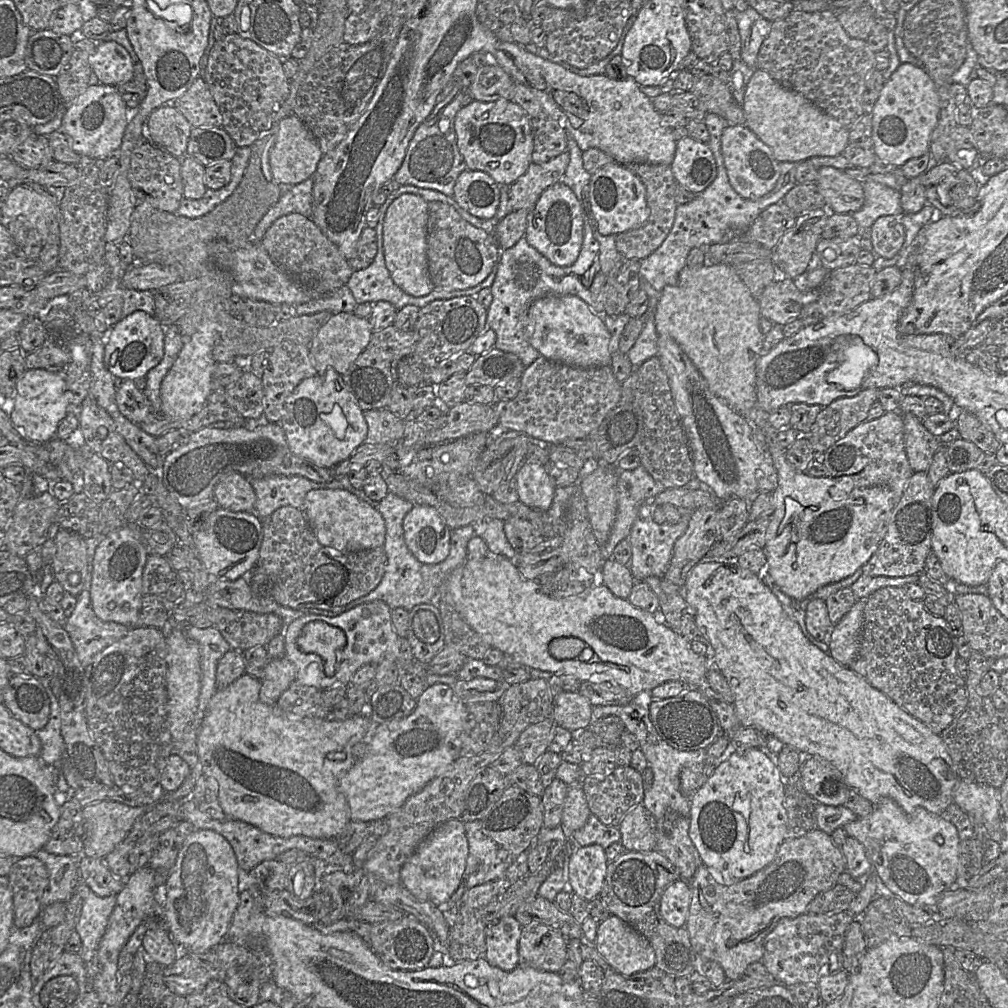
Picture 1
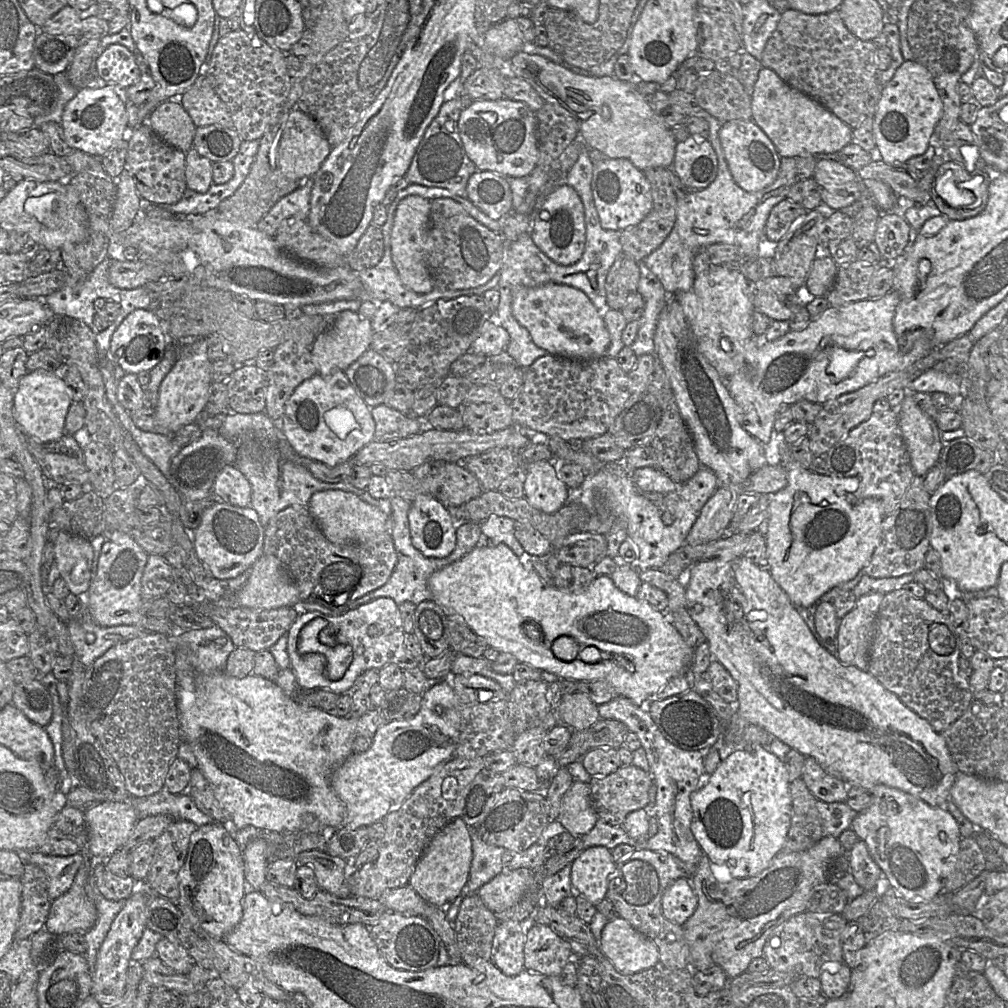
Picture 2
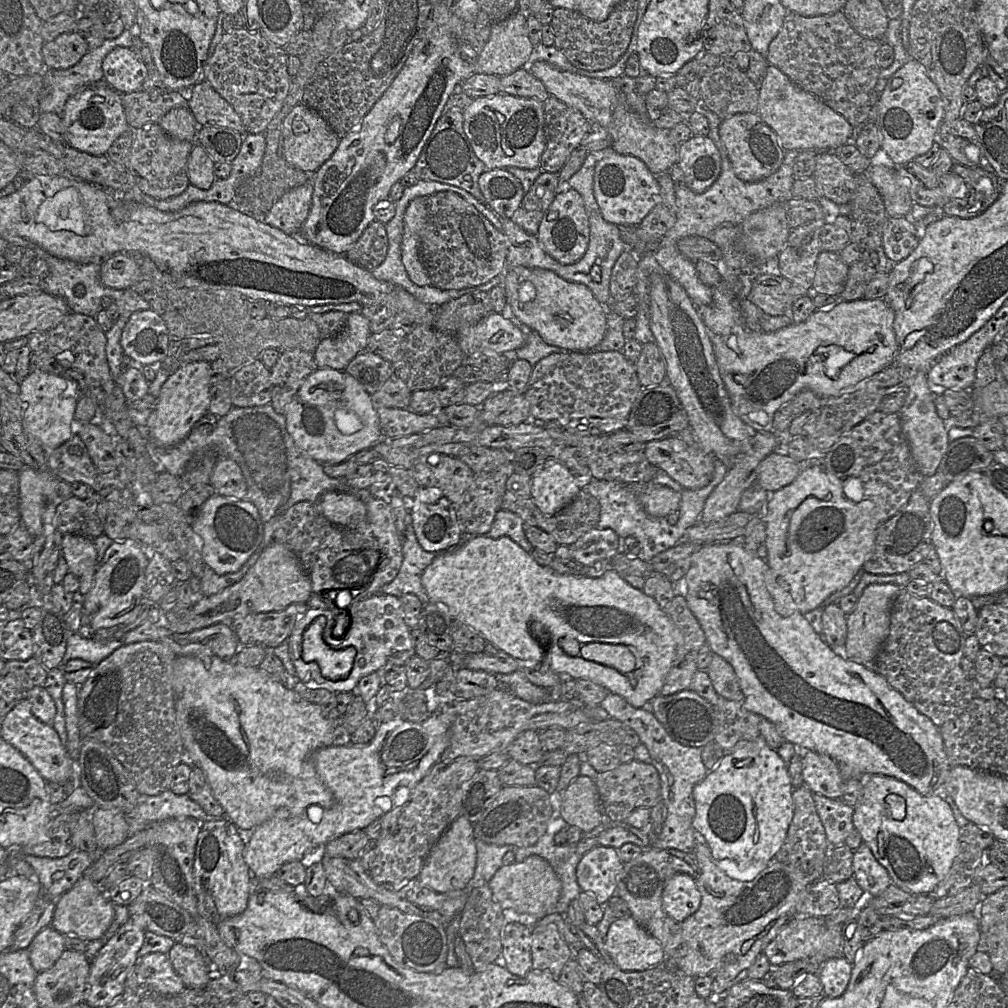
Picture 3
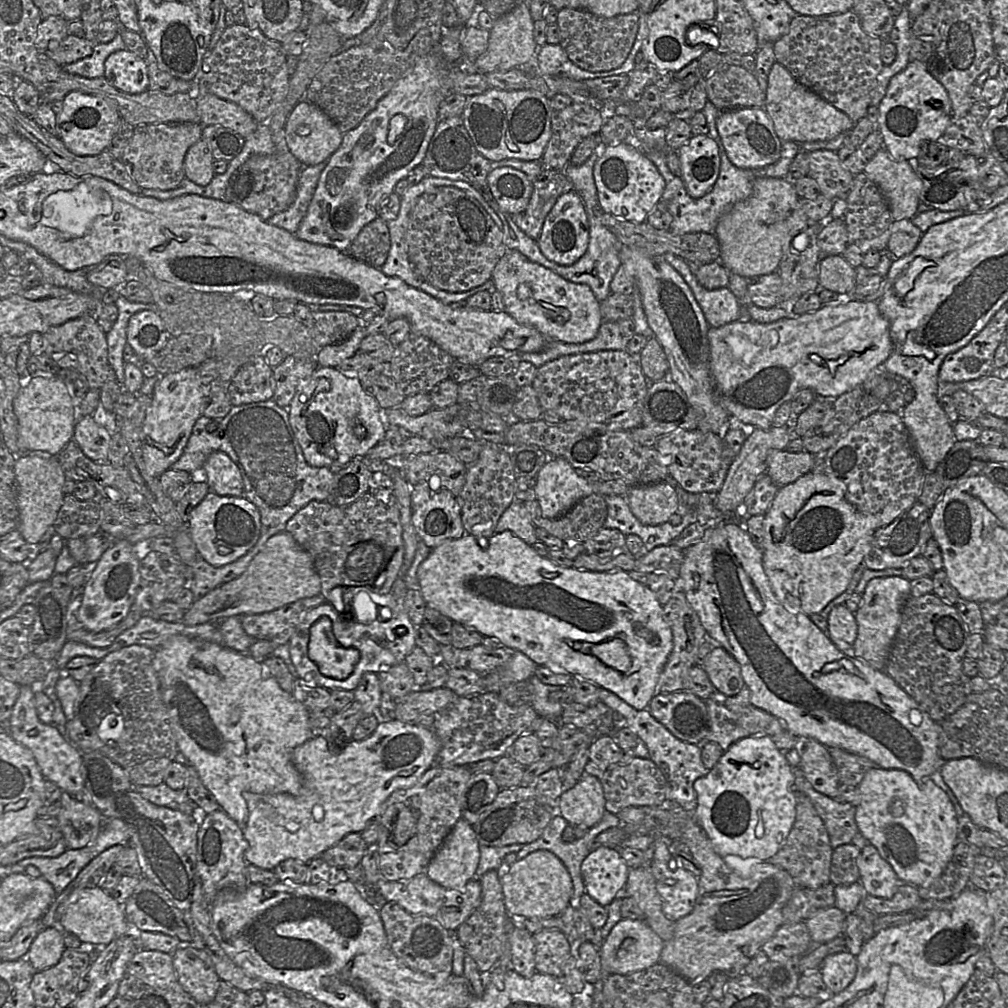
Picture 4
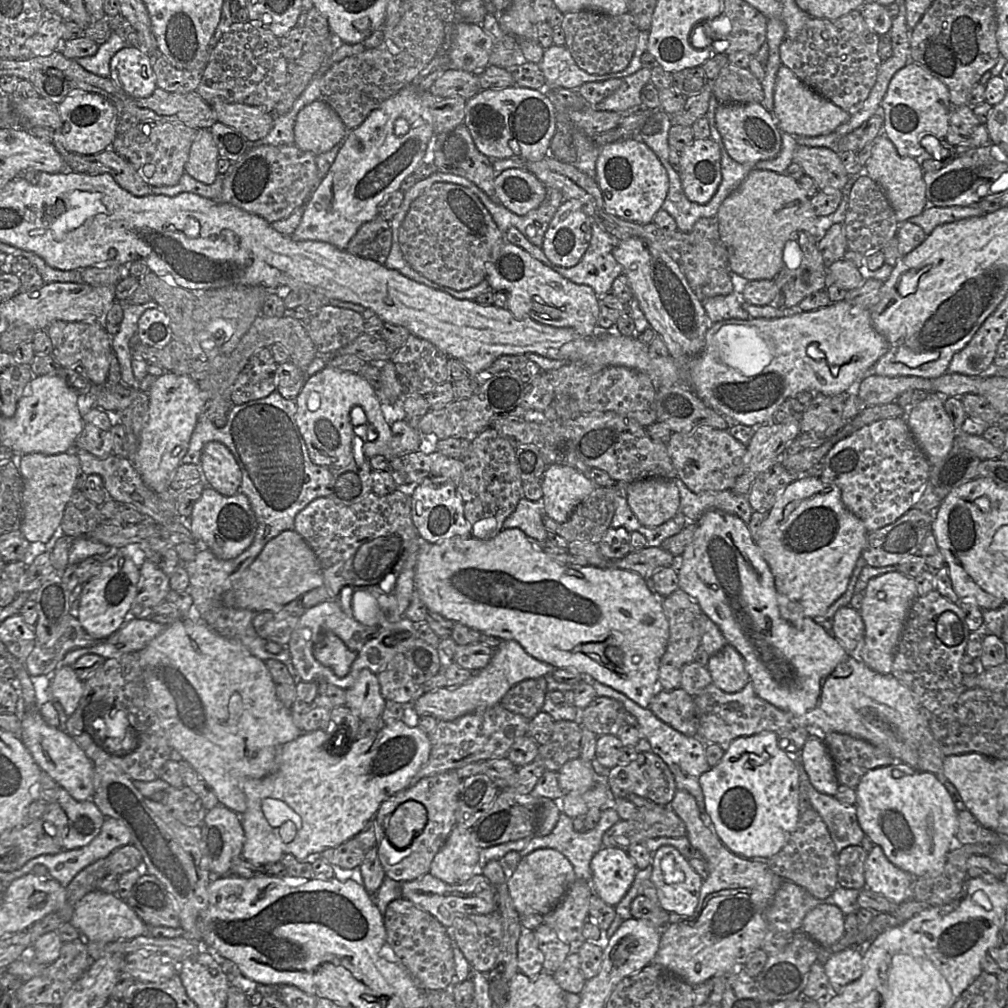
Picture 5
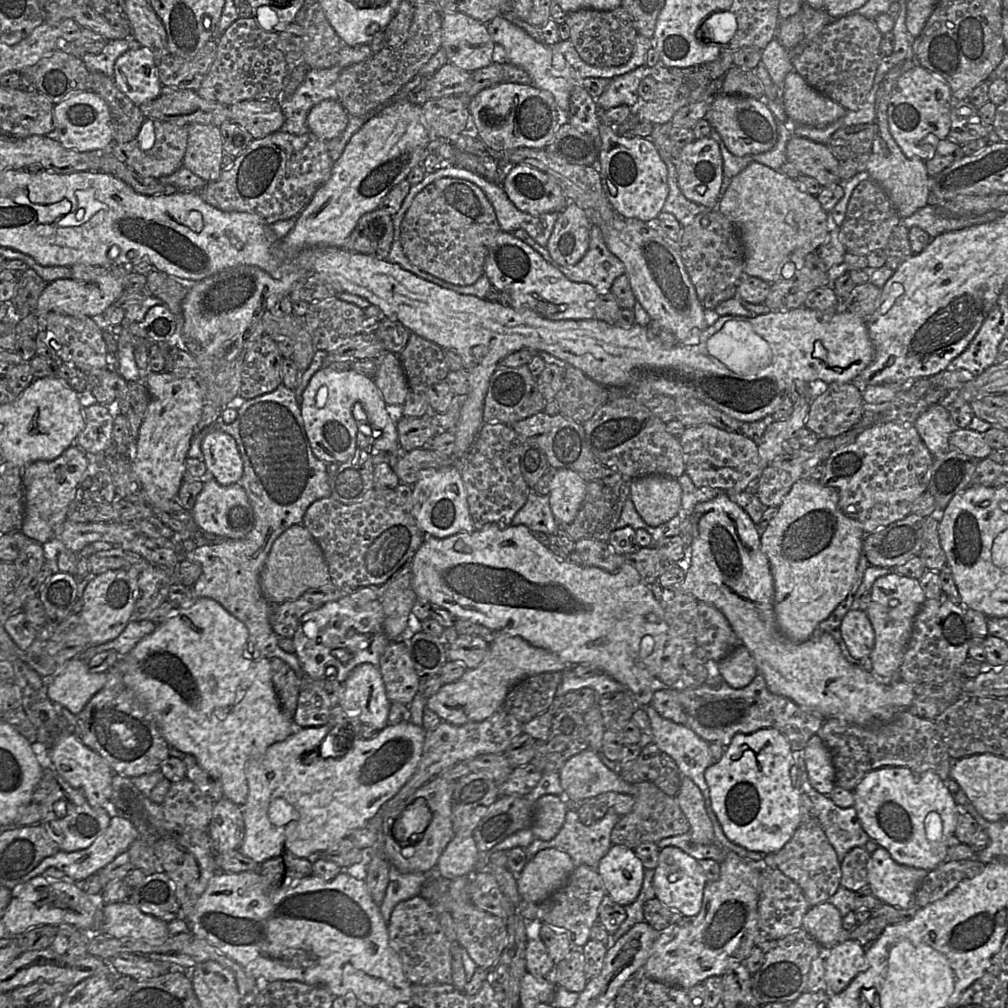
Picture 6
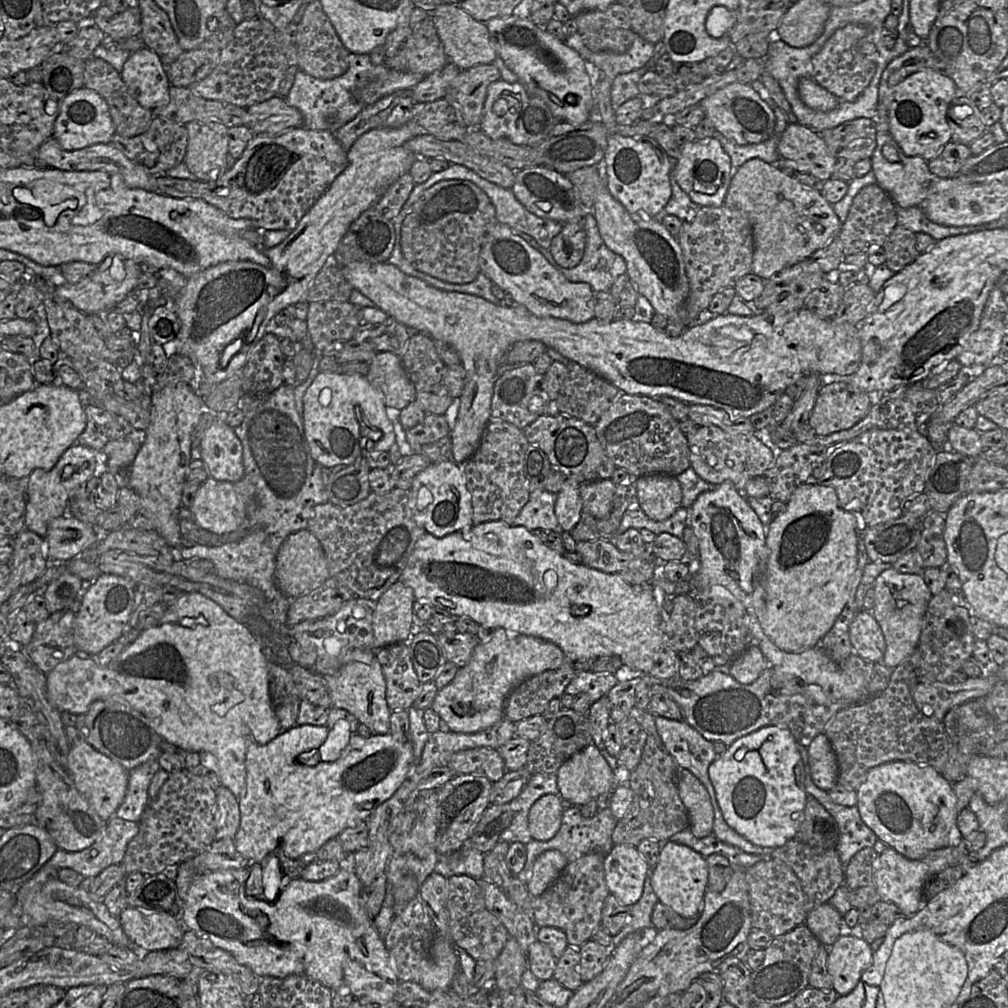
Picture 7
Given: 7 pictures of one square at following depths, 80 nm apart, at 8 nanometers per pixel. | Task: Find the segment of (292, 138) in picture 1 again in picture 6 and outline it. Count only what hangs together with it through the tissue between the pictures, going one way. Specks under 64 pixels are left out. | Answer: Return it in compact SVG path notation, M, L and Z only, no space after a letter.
M323 100L310 109L306 122L309 132L330 141L345 130L349 117L337 100Z

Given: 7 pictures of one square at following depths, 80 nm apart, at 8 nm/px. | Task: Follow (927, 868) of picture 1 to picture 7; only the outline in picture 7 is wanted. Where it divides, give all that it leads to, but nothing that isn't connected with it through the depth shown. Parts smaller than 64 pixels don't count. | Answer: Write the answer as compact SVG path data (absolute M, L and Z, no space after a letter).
M891 761L867 772L865 780L856 790L861 819L883 841L908 859L918 860L930 851L949 845L956 834L958 815L957 798L953 783L946 780L935 768L909 761Z

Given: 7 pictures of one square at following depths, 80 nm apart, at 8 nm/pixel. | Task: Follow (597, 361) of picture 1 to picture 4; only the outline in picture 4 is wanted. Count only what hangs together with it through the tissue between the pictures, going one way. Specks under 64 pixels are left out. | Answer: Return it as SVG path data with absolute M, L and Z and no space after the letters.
M507 250L493 271L492 281L503 296L504 311L517 323L539 331L547 341L585 343L597 336L603 323L600 302L587 284L568 281L517 250Z

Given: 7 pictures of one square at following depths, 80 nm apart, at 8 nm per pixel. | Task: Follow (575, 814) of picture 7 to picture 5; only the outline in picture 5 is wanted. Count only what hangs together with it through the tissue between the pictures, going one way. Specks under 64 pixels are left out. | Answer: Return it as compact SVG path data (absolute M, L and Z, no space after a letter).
M609 804L603 808L601 817L594 828L586 832L577 832L573 828L573 818L561 812L559 819L551 833L546 836L533 835L528 841L527 845L521 851L519 851L520 856L525 857L532 851L540 848L556 849L570 861L577 878L591 881L592 870L590 868L590 862L593 856L603 847L603 834L619 820L620 817L618 816L617 812Z

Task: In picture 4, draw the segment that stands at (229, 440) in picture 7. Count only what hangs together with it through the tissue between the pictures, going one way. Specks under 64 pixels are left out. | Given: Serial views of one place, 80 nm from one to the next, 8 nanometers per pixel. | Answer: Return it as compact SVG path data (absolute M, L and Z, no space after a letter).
M214 451L202 467L210 490L219 496L243 495L243 478L238 465L223 451Z

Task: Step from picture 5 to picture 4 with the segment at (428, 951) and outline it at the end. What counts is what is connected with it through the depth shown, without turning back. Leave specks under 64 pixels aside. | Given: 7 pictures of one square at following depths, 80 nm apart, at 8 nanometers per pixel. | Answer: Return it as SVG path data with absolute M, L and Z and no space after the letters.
M386 902L379 910L387 941L394 955L406 966L424 974L452 974L453 949L451 931L428 916L407 912L394 902Z

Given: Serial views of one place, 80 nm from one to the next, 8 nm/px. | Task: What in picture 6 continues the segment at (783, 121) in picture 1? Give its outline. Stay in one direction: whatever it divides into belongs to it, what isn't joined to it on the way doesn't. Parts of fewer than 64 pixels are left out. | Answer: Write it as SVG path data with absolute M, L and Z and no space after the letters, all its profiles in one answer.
M797 72L785 77L782 103L786 115L800 124L823 127L845 115L846 109L811 87Z

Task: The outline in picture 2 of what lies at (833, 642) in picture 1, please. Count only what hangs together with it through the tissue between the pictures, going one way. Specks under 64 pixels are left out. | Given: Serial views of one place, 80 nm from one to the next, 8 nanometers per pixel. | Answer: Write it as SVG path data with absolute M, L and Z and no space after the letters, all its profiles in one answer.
M874 592L860 596L855 606L840 619L837 658L842 664L867 671L874 622L884 595Z

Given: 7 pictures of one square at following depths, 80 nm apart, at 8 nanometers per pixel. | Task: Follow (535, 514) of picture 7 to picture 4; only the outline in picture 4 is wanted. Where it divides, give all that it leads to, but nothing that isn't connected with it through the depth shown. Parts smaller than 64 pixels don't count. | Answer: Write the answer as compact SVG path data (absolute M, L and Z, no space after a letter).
M514 500L499 518L495 527L495 533L509 530L521 538L525 543L533 546L534 543L539 541L535 533L535 528L524 506L524 502Z

